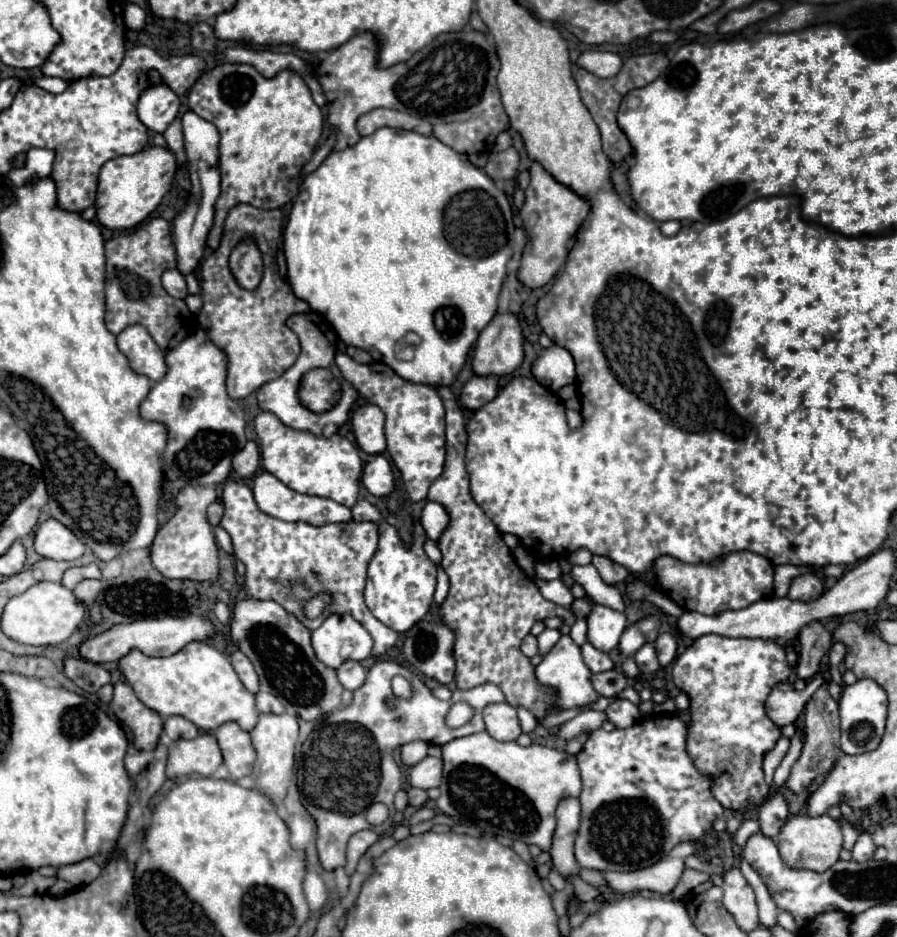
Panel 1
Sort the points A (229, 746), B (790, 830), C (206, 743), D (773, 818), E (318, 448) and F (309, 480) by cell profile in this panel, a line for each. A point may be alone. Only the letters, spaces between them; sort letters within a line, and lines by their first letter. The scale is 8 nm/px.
A
B
C
D
E F

